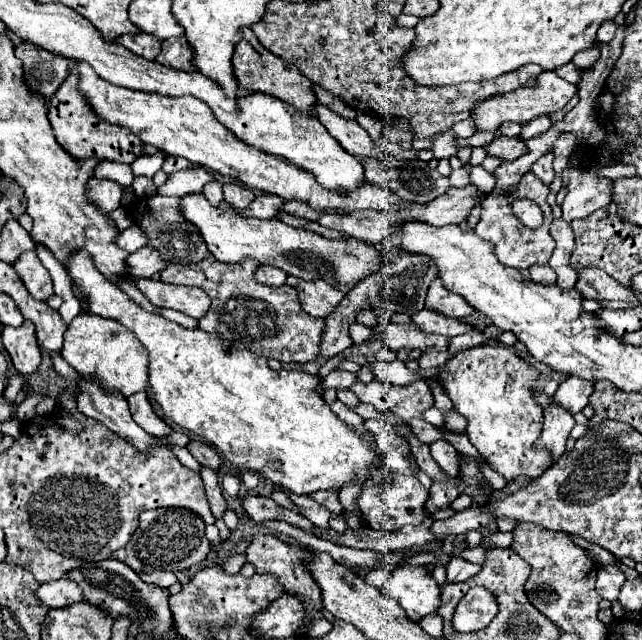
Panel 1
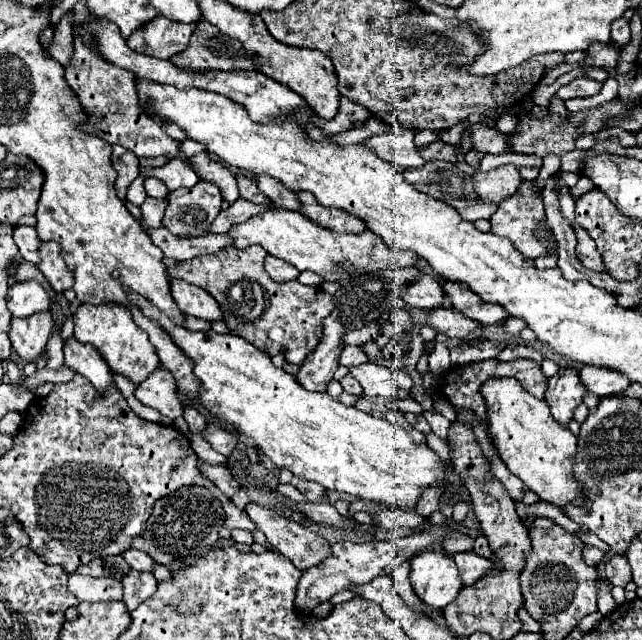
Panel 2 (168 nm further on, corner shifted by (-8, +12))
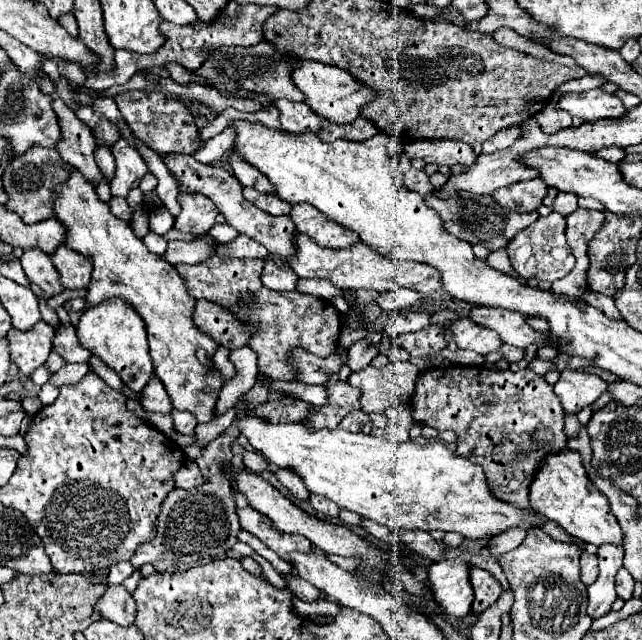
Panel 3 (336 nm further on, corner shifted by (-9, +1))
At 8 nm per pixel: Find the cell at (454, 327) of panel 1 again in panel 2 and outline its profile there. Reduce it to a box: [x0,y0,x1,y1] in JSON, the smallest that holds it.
[402,274,444,310]

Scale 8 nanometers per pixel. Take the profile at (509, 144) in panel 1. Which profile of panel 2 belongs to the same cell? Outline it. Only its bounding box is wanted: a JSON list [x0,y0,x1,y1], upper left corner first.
[472,124,510,154]

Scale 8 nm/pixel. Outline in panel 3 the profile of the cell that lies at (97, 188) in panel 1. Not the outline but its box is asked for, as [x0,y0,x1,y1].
[111,139,149,197]

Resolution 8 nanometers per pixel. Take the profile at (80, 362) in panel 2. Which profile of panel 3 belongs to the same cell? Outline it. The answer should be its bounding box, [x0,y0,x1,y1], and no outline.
[53,325,91,363]

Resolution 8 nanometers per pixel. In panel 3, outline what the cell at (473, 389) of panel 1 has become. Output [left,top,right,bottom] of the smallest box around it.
[529,449,623,547]

